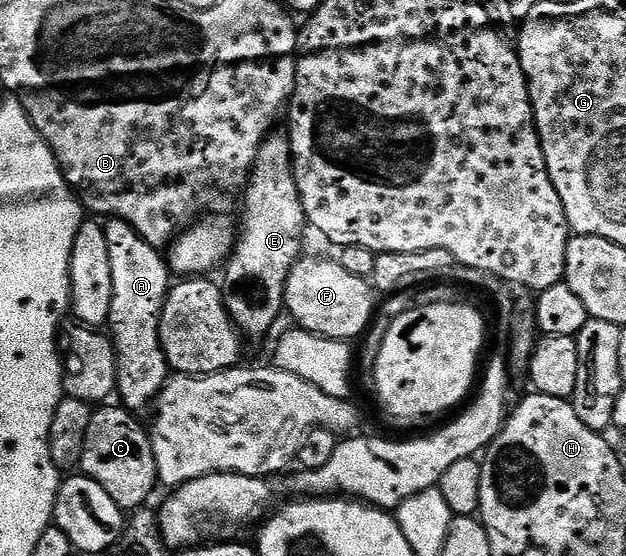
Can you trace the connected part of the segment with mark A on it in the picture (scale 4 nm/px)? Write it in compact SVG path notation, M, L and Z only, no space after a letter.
M112 218L103 227L109 240L109 264L113 268L113 308L109 308L109 337L117 356L117 398L132 412L152 405L169 377L167 357L159 339L159 321L173 282L169 262L128 222Z

